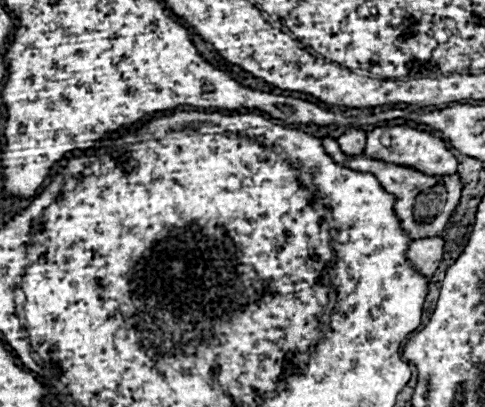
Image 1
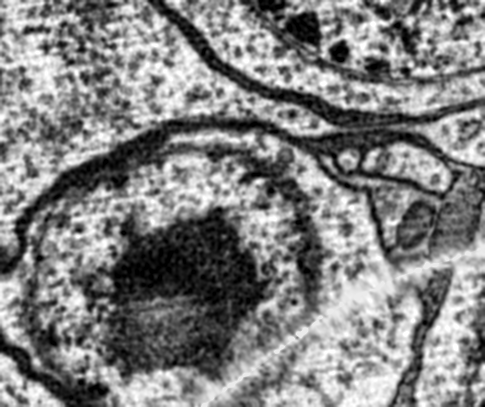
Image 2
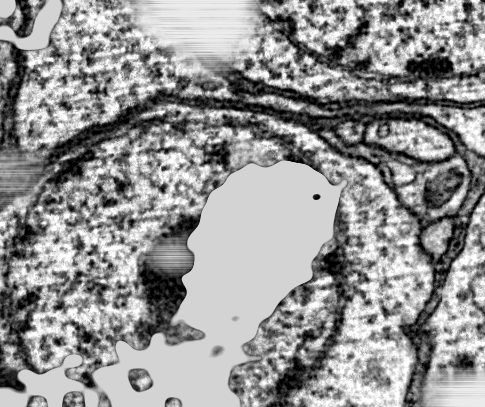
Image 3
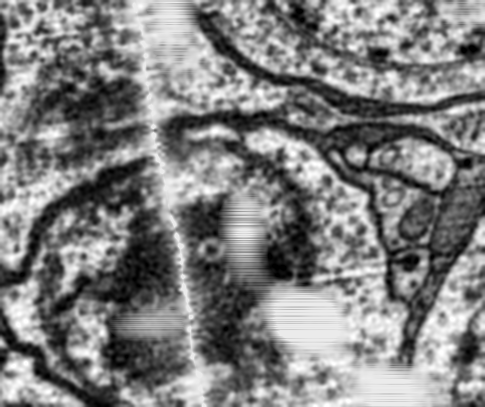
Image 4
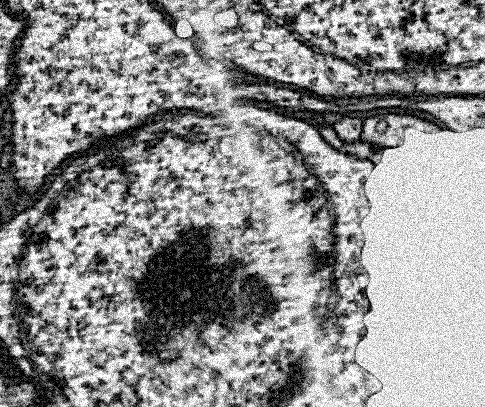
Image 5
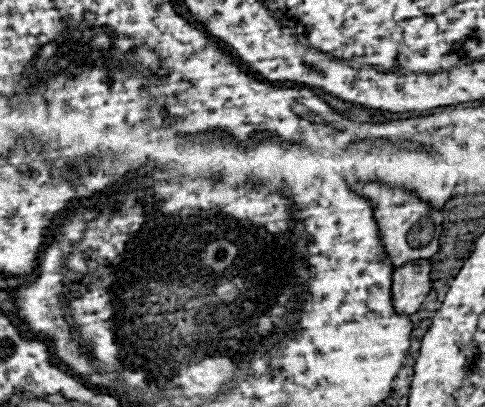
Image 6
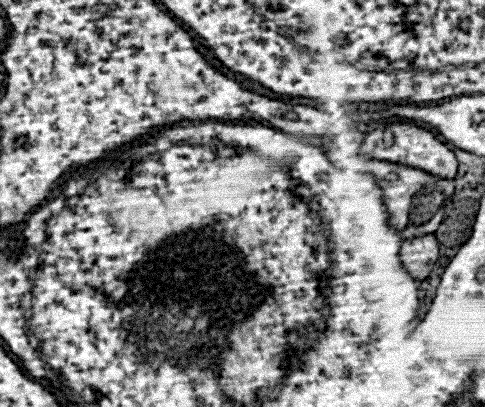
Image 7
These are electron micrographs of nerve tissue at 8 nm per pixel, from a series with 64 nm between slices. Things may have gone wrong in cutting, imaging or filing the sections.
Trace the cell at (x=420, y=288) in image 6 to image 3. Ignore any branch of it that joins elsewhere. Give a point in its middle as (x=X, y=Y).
(x=435, y=239)

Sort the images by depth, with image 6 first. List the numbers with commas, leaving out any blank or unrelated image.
6, 4, 2, 7, 1, 5, 3

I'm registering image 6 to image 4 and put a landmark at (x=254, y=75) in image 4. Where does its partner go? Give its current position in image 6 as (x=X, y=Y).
(x=249, y=82)

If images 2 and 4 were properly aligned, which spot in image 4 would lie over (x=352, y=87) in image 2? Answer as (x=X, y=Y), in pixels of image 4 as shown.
(x=358, y=76)

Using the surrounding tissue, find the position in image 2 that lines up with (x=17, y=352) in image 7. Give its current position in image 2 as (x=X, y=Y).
(x=9, y=349)

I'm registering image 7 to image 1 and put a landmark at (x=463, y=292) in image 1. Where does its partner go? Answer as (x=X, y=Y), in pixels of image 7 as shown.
(x=462, y=285)

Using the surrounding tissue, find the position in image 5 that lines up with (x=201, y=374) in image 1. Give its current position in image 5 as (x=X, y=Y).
(x=204, y=382)

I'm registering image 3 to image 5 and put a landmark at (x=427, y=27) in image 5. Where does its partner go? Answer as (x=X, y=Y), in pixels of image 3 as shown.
(x=430, y=35)

